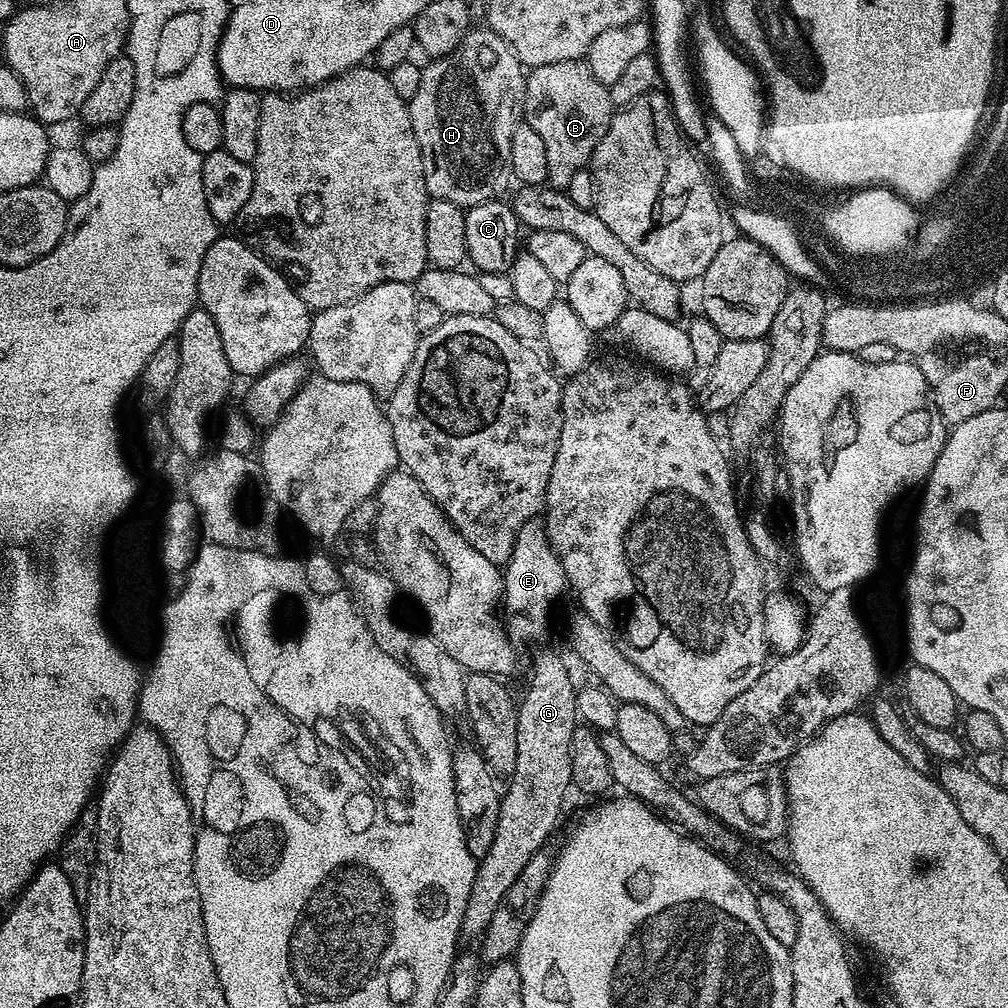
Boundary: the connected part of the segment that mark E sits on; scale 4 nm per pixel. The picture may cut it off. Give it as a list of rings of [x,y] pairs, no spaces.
[[[543,519],[528,520],[514,538],[508,563],[503,565],[504,595],[502,608],[512,617],[507,617],[508,635],[513,641],[540,640],[548,628],[548,611],[560,591],[565,591],[566,581],[560,559],[556,557],[552,543],[548,540],[548,529]]]

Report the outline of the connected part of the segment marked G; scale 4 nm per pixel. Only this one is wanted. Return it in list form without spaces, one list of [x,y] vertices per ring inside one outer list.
[[[540,652],[533,658],[532,677],[520,700],[524,710],[517,714],[517,765],[502,792],[494,843],[476,865],[470,902],[465,903],[465,937],[483,937],[490,918],[494,918],[494,910],[498,910],[498,902],[518,882],[518,874],[526,870],[532,855],[547,845],[544,843],[548,835],[560,820],[564,795],[573,787],[570,742],[578,727],[576,694],[567,666],[554,653]]]

